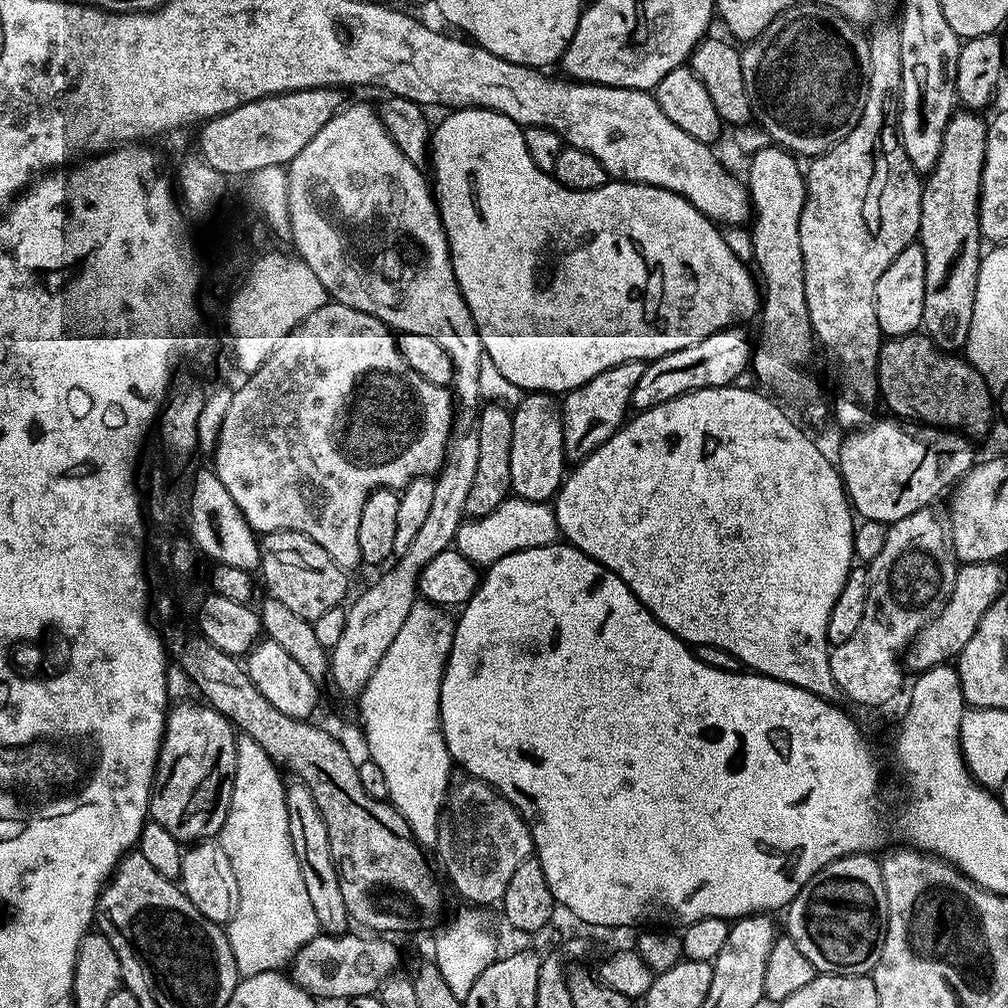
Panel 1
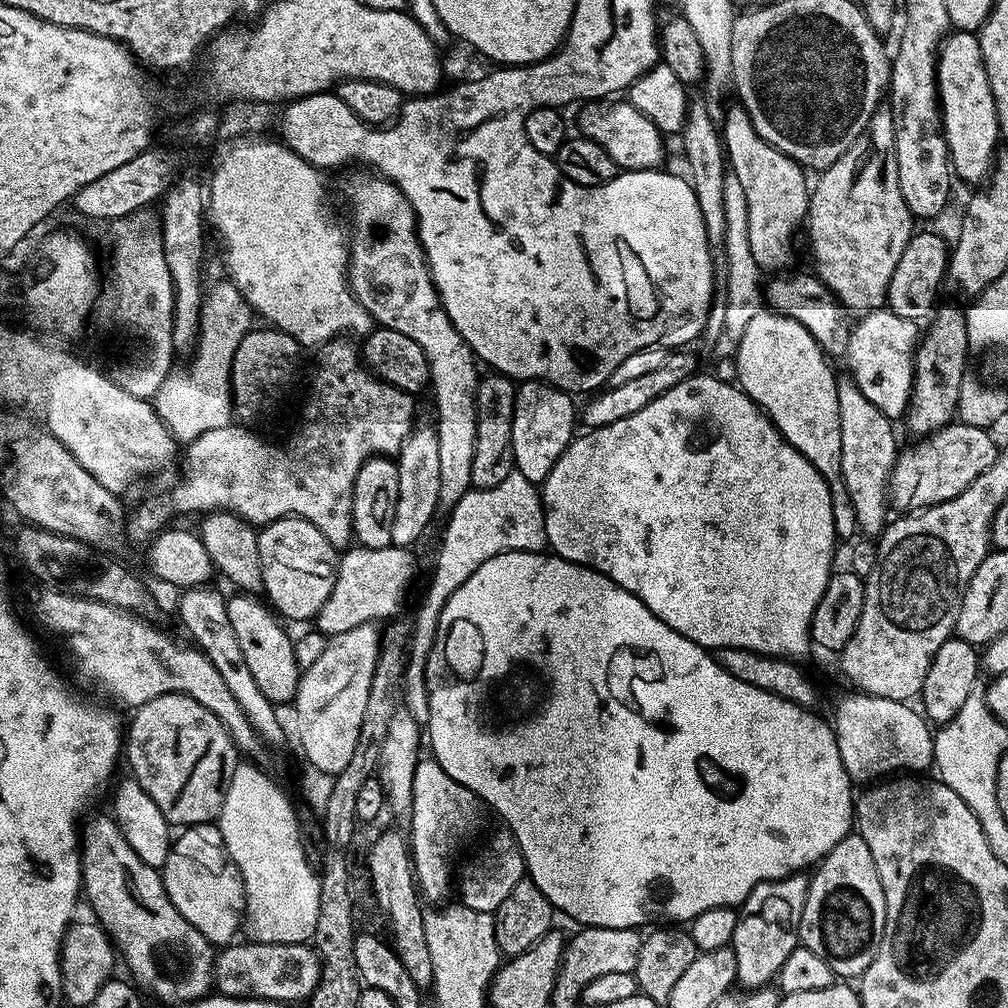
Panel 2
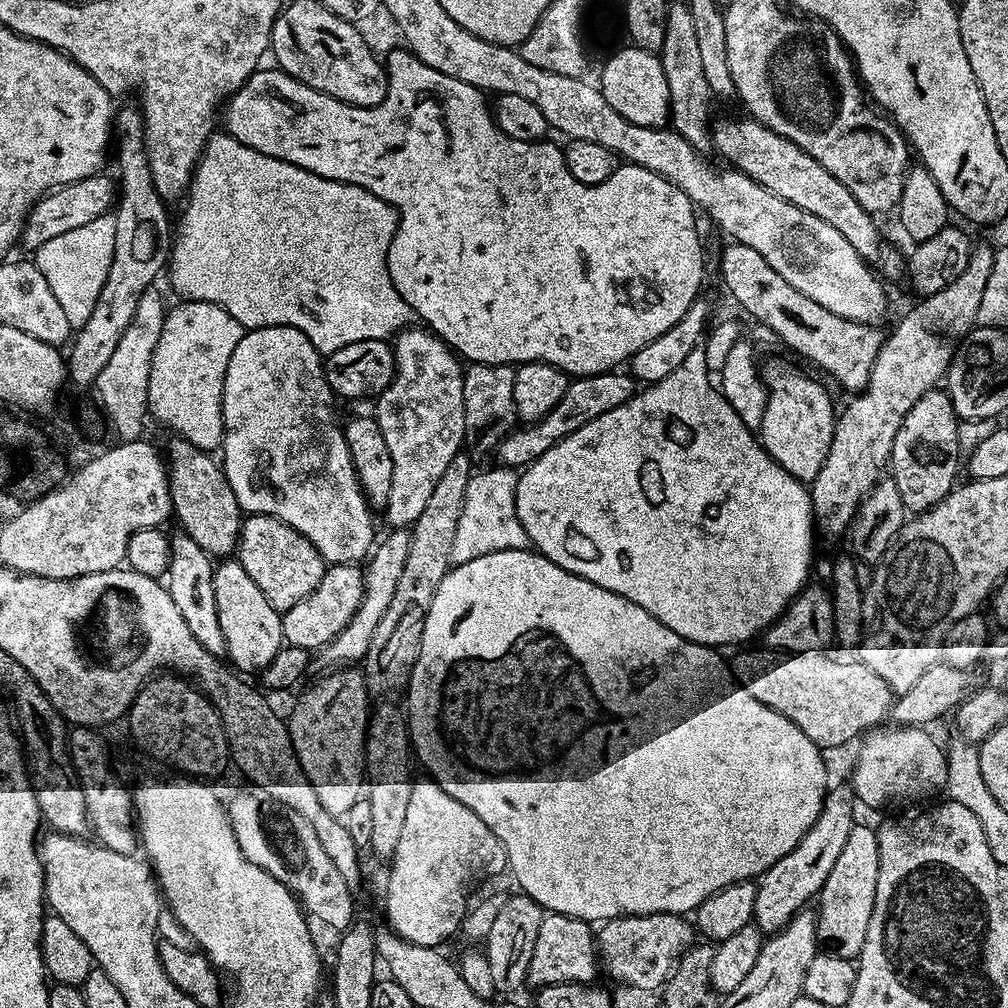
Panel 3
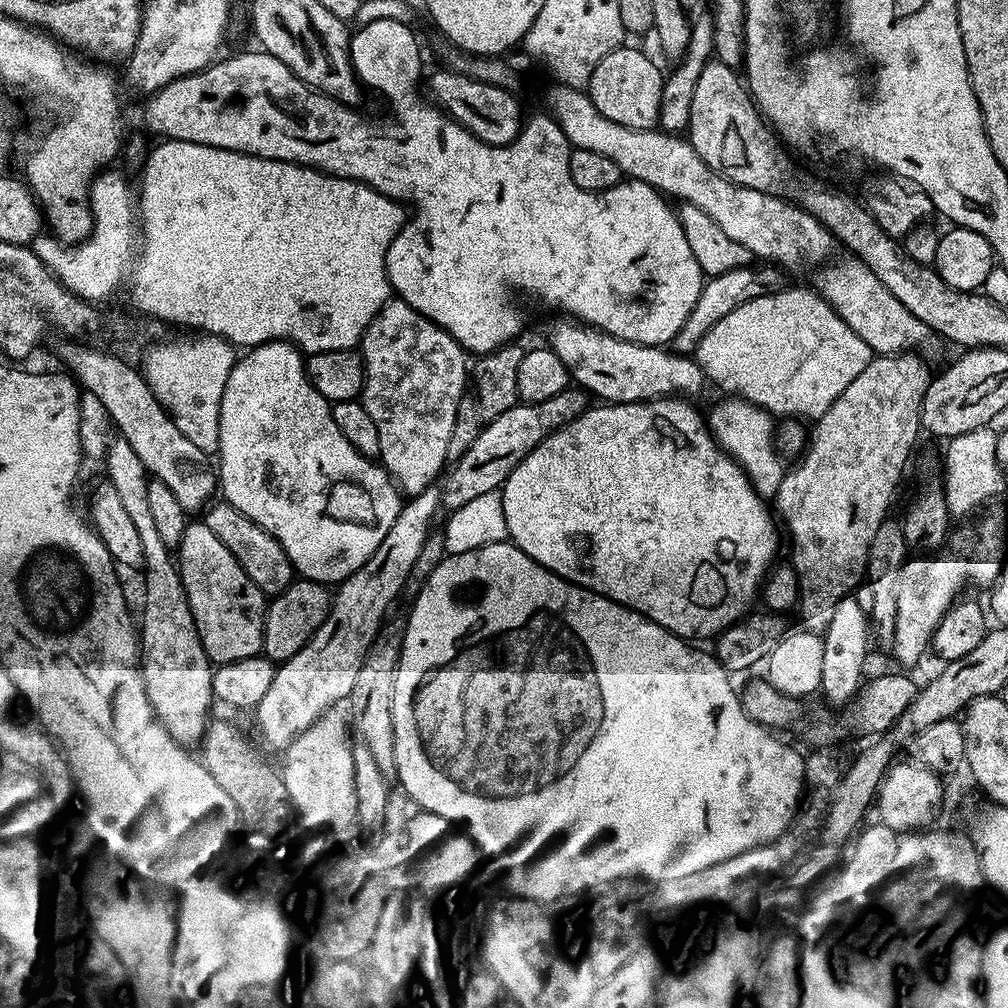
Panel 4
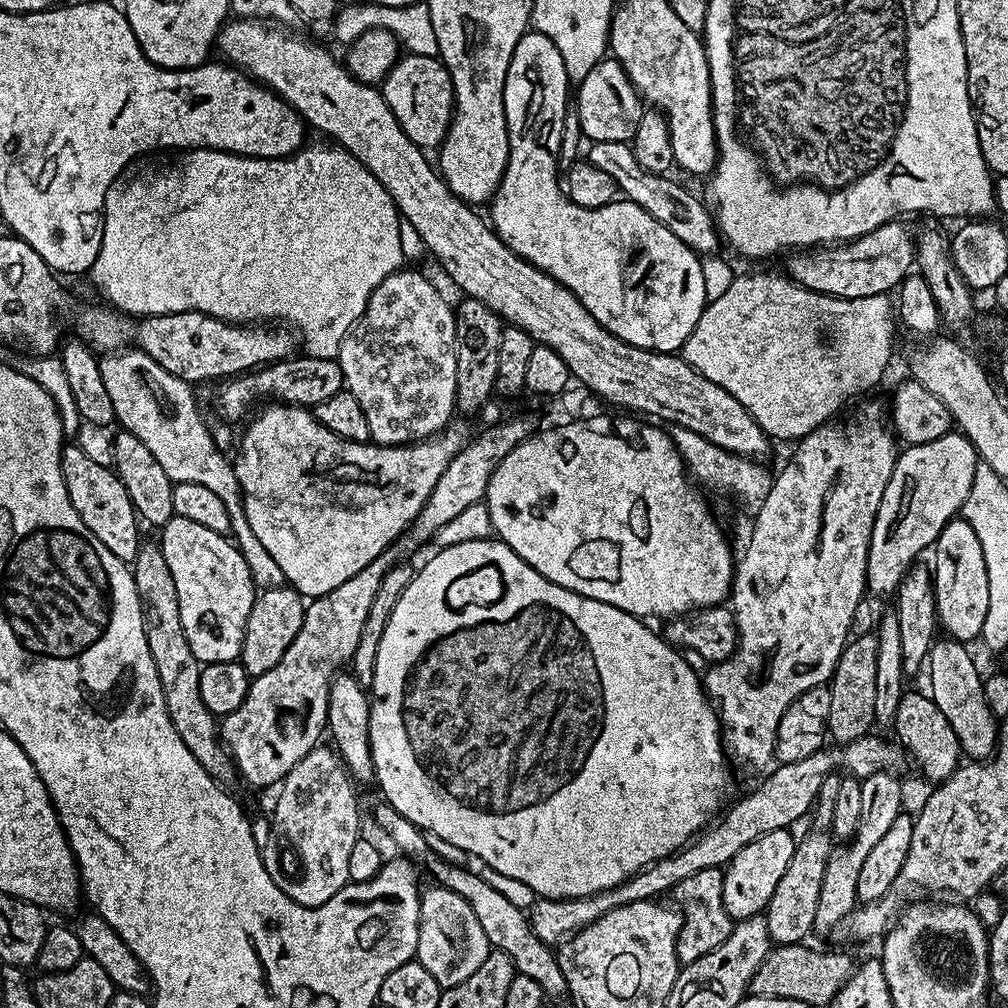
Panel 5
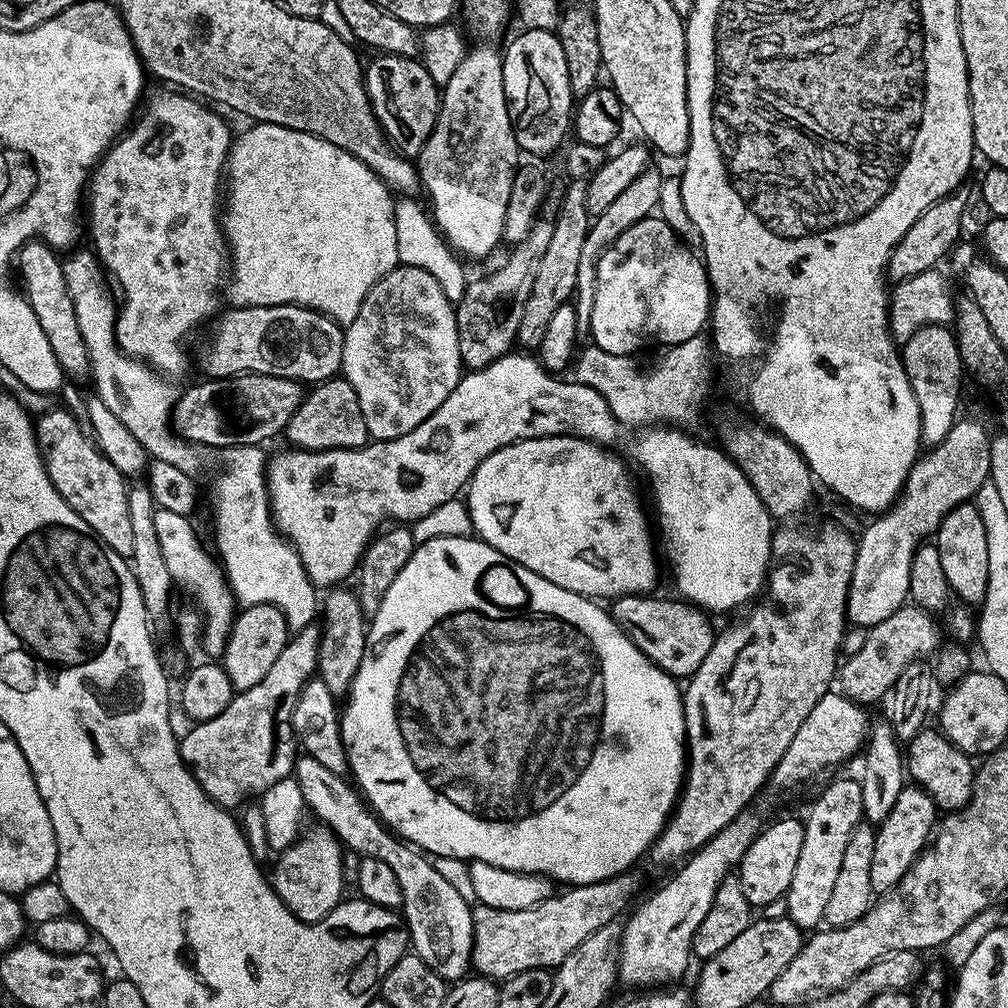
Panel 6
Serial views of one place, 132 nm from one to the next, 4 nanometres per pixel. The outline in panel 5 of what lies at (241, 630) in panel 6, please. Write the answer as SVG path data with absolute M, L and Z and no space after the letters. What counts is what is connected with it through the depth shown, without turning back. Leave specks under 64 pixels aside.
M291 586L265 588L252 604L250 618L246 622L246 634L242 638L239 663L244 665L249 677L266 674L286 654L290 642L294 642L298 630L302 630L302 618L306 607L305 597Z

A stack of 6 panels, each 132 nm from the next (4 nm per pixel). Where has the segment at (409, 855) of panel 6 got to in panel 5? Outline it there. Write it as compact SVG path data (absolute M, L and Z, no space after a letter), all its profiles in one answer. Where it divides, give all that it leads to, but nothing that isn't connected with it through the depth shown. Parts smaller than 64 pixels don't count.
M439 886L431 887L428 889L425 887L420 893L420 929L418 930L415 959L419 960L422 966L426 966L426 970L430 970L430 974L434 974L441 989L453 988L466 982L466 978L470 978L470 974L474 974L474 970L478 970L478 966L482 966L482 962L486 962L490 945L482 930L482 922L478 922L478 918L474 918L474 910L468 905L466 898Z

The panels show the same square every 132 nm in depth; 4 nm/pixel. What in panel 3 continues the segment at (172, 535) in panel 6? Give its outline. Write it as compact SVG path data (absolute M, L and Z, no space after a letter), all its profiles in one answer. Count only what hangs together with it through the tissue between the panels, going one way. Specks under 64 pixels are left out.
M225 559L217 563L215 569L214 598L218 601L218 623L226 638L227 659L237 673L263 673L264 667L274 659L274 654L278 654L278 650L285 645L281 613L266 602L266 594L254 586L250 574L242 570L239 559Z

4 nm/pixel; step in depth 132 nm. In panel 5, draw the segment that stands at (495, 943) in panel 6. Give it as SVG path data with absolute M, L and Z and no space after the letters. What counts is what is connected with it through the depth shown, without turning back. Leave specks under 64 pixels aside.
M876 735L863 736L843 747L824 746L817 752L792 758L789 764L784 764L781 768L773 767L767 773L769 776L749 796L742 797L720 821L717 819L703 832L697 832L679 852L671 852L669 856L663 856L642 871L635 872L630 879L622 881L617 888L602 890L593 896L579 896L569 900L537 899L530 909L534 934L546 945L559 946L570 939L574 933L581 932L586 926L598 922L598 918L602 918L604 914L610 914L610 910L618 906L660 898L663 892L664 895L671 893L672 888L678 886L678 882L682 882L682 878L690 878L690 874L698 874L698 870L727 866L734 858L734 854L738 854L742 846L754 842L754 838L762 838L762 834L770 834L770 830L791 829L792 824L798 823L804 815L805 819L813 811L822 790L822 782L826 782L826 778L837 771L836 767L839 764L845 768L843 771L847 775L857 778L879 772L895 773L900 770L896 768L902 767L904 760L906 761L904 749L899 743L887 744Z

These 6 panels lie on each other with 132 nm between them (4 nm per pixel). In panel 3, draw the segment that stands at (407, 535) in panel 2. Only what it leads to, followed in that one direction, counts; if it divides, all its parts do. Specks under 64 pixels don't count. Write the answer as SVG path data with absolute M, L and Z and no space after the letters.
M409 326L396 333L392 344L392 353L396 355L396 377L374 400L376 421L382 426L382 434L386 434L390 458L394 458L390 498L382 510L382 516L392 523L393 529L411 529L434 486L438 486L438 478L442 478L450 458L465 447L464 368L457 353L435 332L416 327Z

